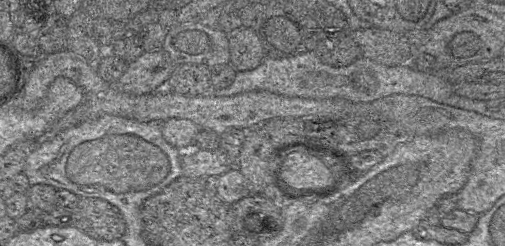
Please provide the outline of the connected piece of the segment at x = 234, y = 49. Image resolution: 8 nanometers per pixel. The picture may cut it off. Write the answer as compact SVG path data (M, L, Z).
M240 27L229 35L229 64L236 72L245 72L257 68L264 58L264 51L257 32Z

